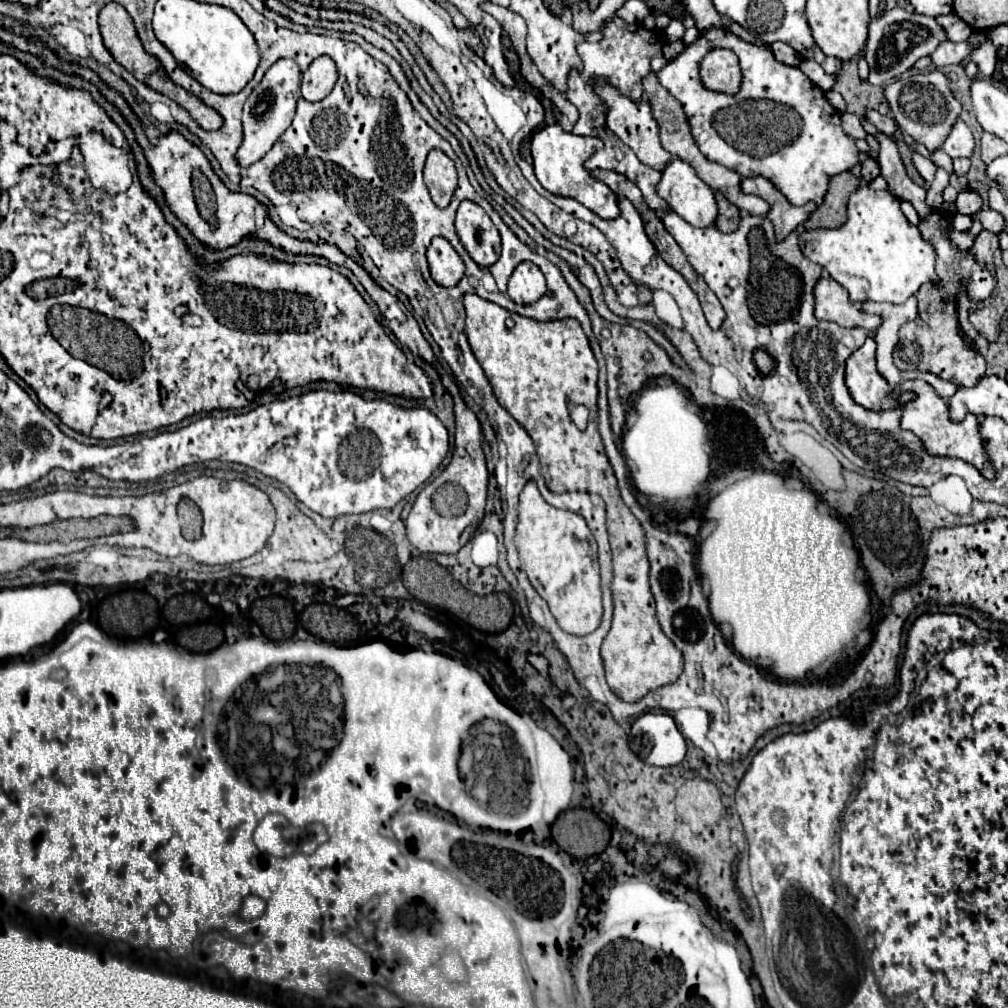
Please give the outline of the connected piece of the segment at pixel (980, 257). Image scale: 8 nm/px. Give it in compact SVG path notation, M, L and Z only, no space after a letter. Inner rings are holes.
M983 229L976 236L976 240L974 240L974 244L970 250L974 254L977 262L985 264L991 270L994 267L994 253L999 248L1000 245L997 235Z

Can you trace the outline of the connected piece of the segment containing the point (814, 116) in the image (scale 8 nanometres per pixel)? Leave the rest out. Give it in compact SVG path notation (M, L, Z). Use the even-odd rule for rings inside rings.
M710 28L700 32L700 38L696 42L688 44L674 60L670 60L658 72L658 80L666 90L674 94L674 98L682 102L682 108L692 126L692 136L694 140L698 140L698 148L708 160L718 162L746 178L754 178L754 176L768 178L786 196L786 200L792 206L802 206L806 202L814 202L816 206L820 206L830 178L858 164L858 150L854 146L854 138L846 136L840 128L840 112L834 106L830 106L830 102L824 98L824 92L800 68L778 62L770 46L766 44L758 46L742 40L740 36L734 36L724 28ZM712 48L726 48L738 56L744 80L736 96L716 94L704 88L700 80L698 64L702 56L706 56ZM756 104L760 104L760 110L754 108Z

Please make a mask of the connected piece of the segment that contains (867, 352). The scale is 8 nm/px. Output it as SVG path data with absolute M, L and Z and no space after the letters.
M868 338L862 348L846 360L846 388L854 402L872 412L894 408L896 400L890 398L886 380L876 370L876 342Z

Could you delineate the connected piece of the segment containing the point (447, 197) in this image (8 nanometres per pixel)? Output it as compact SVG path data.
M432 150L424 166L424 182L438 208L446 208L456 190L456 168L454 162L440 150Z

